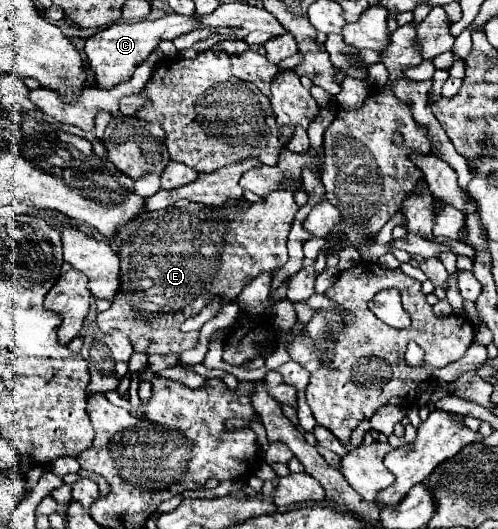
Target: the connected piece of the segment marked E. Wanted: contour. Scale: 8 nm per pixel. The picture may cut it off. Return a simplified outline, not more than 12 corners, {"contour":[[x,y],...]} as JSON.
{"contour":[[294,188],[144,212],[96,316],[160,354],[218,292],[288,260]]}

